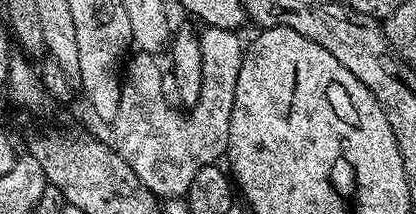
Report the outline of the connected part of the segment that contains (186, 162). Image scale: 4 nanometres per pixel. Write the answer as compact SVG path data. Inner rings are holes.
M205 27L200 32L201 52L203 53L203 89L199 93L199 101L191 108L188 114L182 113L172 102L171 104L165 100L165 87L161 84L161 71L157 68L157 59L152 55L144 53L134 54L134 59L130 58L127 63L127 70L124 72L121 81L121 96L119 97L119 113L115 113L115 121L111 124L113 131L113 139L111 138L111 146L119 153L119 157L123 157L123 161L127 161L127 165L131 165L131 169L135 169L135 177L139 177L139 181L143 181L143 185L147 185L150 189L156 188L156 183L162 183L165 187L177 187L180 185L188 185L195 177L195 173L199 173L199 169L214 166L218 162L217 158L224 156L229 149L229 126L231 125L231 109L235 105L235 85L239 81L239 69L241 68L241 57L243 54L243 39L241 43L240 34L237 31L228 31L227 29L219 29L218 27Z

